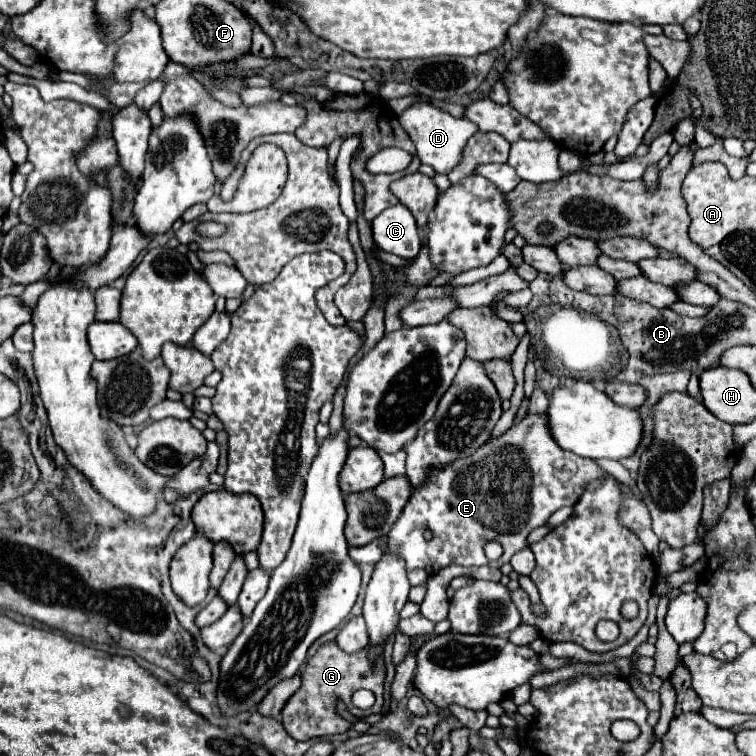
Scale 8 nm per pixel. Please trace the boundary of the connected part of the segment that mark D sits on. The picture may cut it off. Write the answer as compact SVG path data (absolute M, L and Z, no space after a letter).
M426 102L412 104L410 110L406 110L402 116L398 116L398 122L412 138L412 142L416 146L416 156L420 158L420 162L430 164L438 174L448 174L462 162L462 154L464 154L464 146L466 146L468 138L472 138L478 132L476 124L468 122L466 118L454 118L448 112L444 112L432 104L426 104Z

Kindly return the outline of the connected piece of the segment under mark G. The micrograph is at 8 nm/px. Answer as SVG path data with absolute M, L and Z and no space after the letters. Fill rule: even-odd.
M326 642L320 646L320 650L308 660L306 670L302 672L302 686L300 690L286 702L284 710L282 710L282 726L286 728L286 732L294 738L294 740L312 740L312 738L320 738L320 736L332 736L332 734L342 734L346 732L352 722L344 720L338 712L336 712L336 700L344 700L346 708L350 714L354 716L370 716L370 714L378 714L384 706L384 678L386 678L386 670L384 670L384 660L380 658L374 666L370 666L368 660L368 648L354 652L354 654L346 654L340 652L340 648L336 648L336 642ZM360 688L372 690L376 696L376 702L370 710L358 710L352 704L352 694Z

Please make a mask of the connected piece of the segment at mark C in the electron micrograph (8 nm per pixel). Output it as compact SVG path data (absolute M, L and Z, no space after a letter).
M402 204L380 212L380 216L372 220L372 236L376 246L400 258L412 258L422 248L416 220L410 216L410 210Z

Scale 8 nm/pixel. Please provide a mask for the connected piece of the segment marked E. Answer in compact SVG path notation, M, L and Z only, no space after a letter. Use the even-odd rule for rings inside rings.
M542 414L542 416L526 416L524 420L514 422L514 426L512 426L506 434L502 434L500 438L490 440L490 442L486 442L484 446L480 446L480 448L478 448L472 456L468 456L468 458L460 458L460 460L456 460L456 462L448 464L448 466L446 466L446 468L442 468L442 470L434 470L434 472L430 474L430 478L428 478L428 482L426 482L424 486L414 488L414 492L412 492L412 496L410 496L410 500L408 500L408 504L406 504L404 512L400 514L398 522L394 524L394 528L388 532L384 552L400 556L400 558L406 562L406 570L408 570L408 572L410 572L410 570L414 570L414 568L422 568L422 570L426 570L430 576L434 576L440 568L450 566L450 564L460 564L460 566L492 566L492 568L500 568L502 564L510 562L510 558L512 558L518 550L522 550L522 548L526 548L526 546L528 546L526 536L528 536L534 528L544 526L544 524L546 524L546 520L548 520L548 518L550 518L550 516L552 516L558 508L564 508L564 506L574 506L574 502L576 502L576 500L578 500L578 496L584 492L584 488L586 488L592 480L596 480L596 478L600 478L600 476L604 476L604 474L606 474L606 472L604 472L602 468L598 468L592 460L588 460L588 458L580 458L580 456L576 456L576 454L572 454L572 452L564 452L564 450L562 450L562 448L560 448L560 446L552 440L552 434L548 432L548 424L546 424L544 420L546 420L546 416L544 416L544 414ZM424 530L430 530L430 532L432 532L432 538L430 538L430 540L426 540L426 538L424 538ZM488 540L498 540L498 542L504 546L504 554L502 554L496 562L490 562L488 558L484 558L484 544L486 544Z

